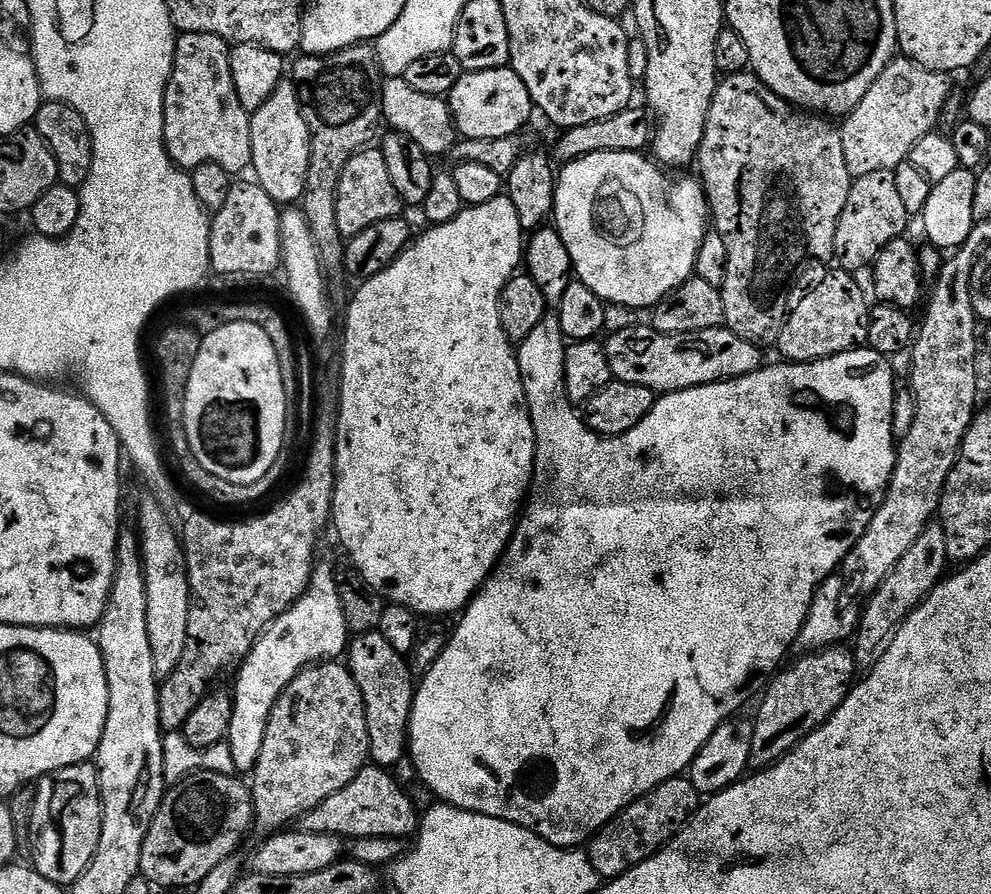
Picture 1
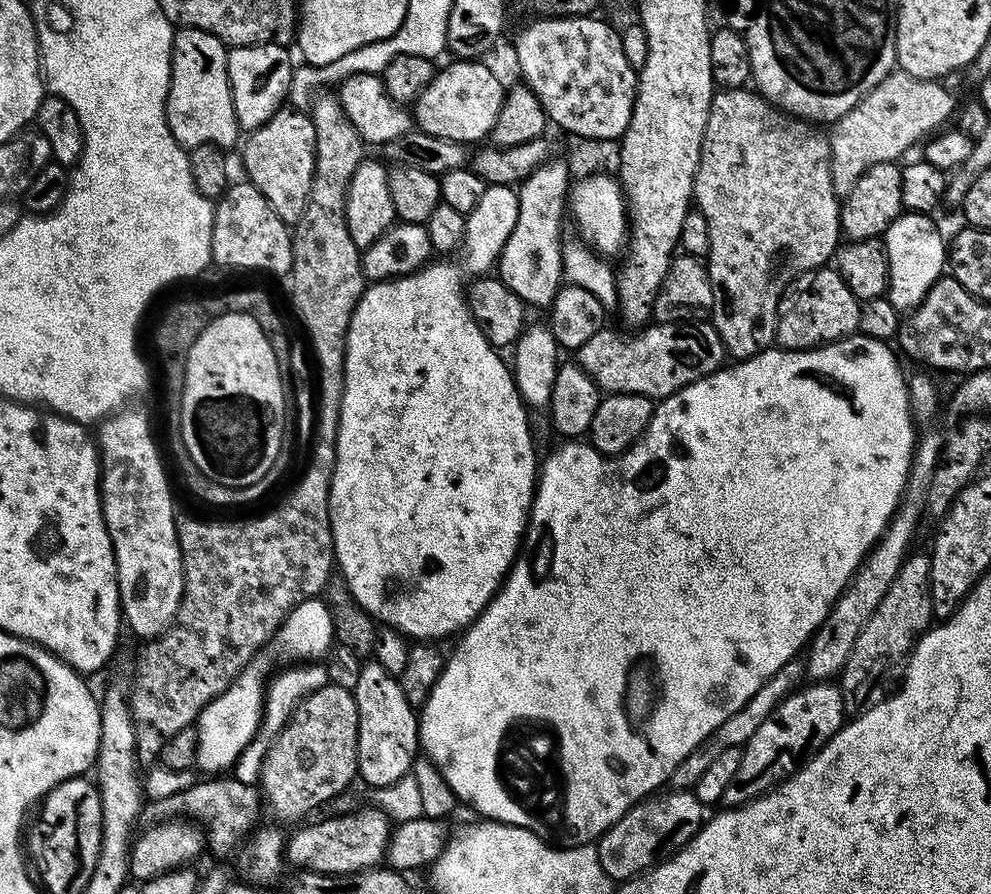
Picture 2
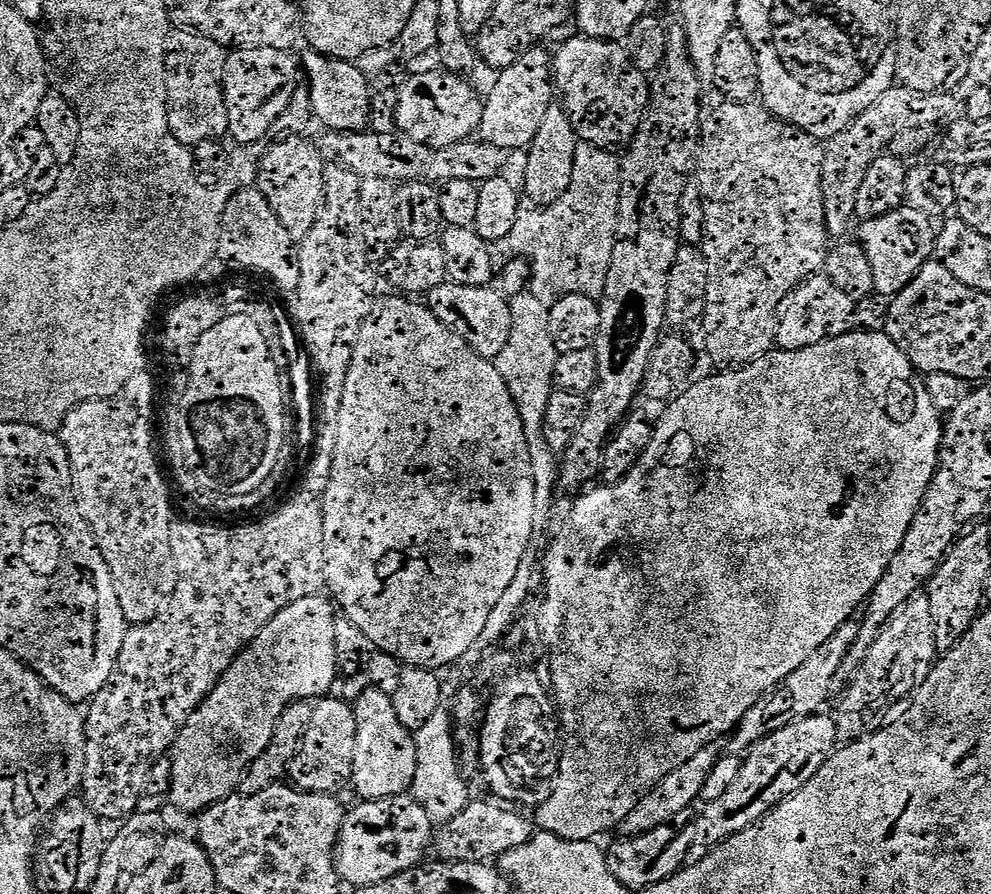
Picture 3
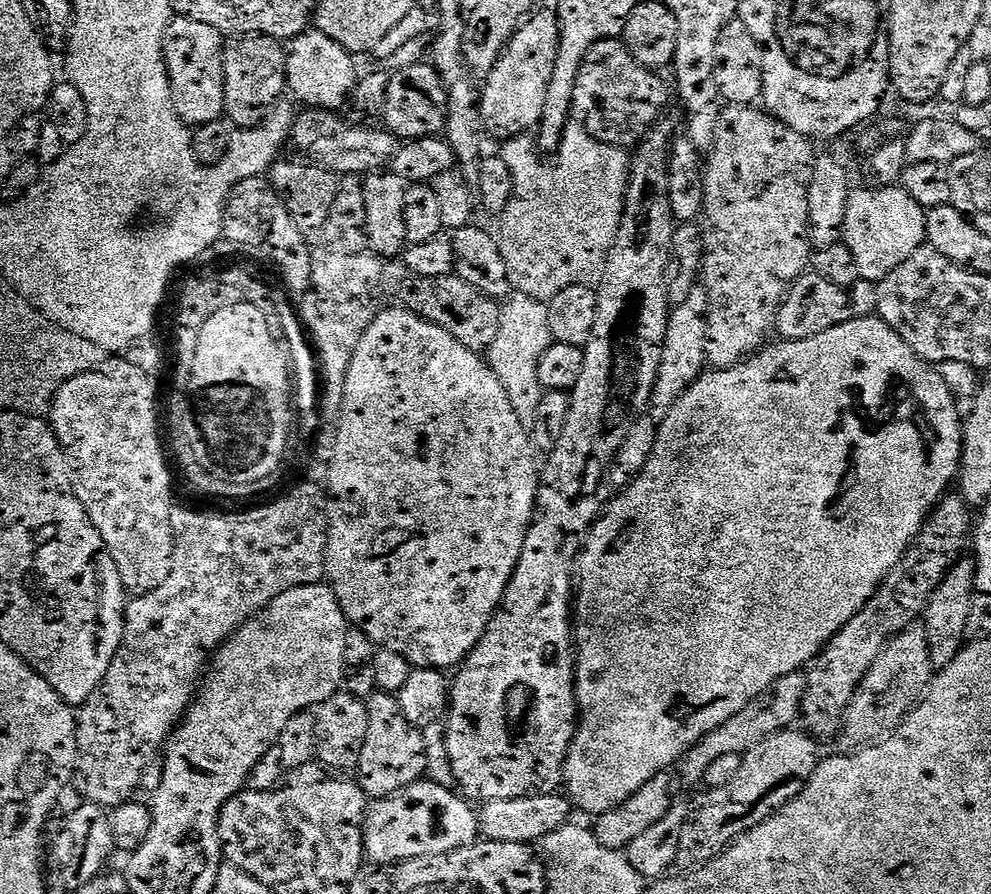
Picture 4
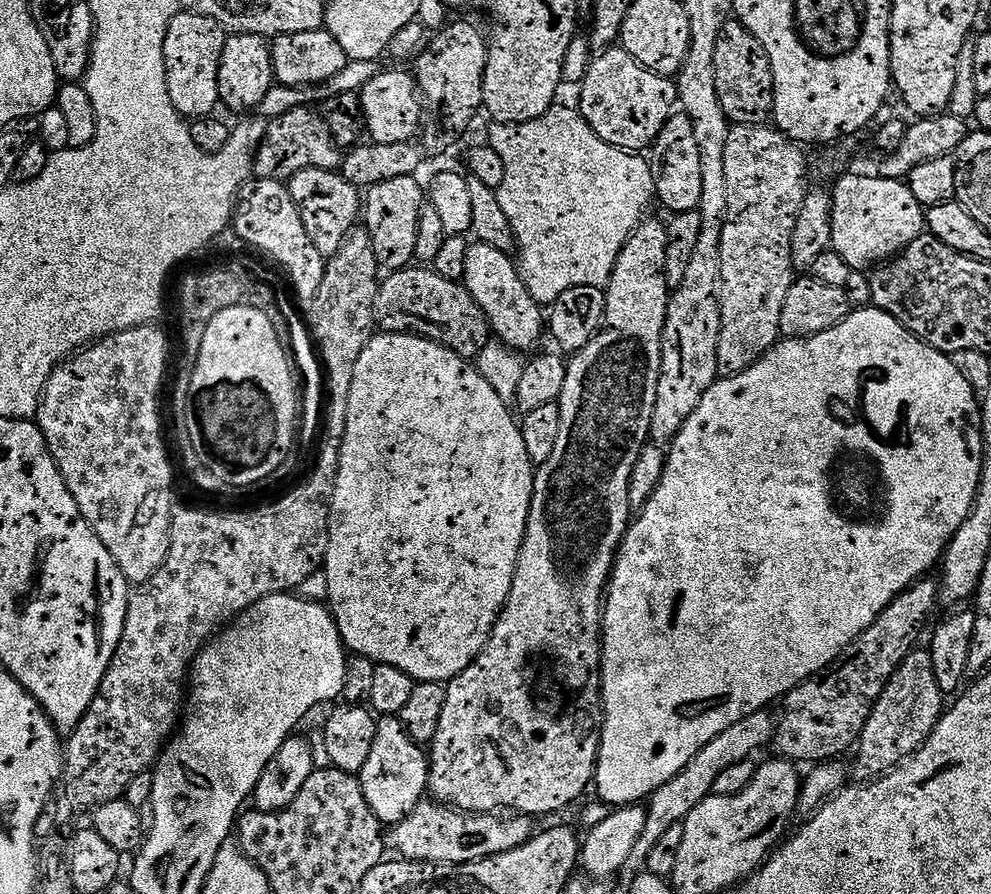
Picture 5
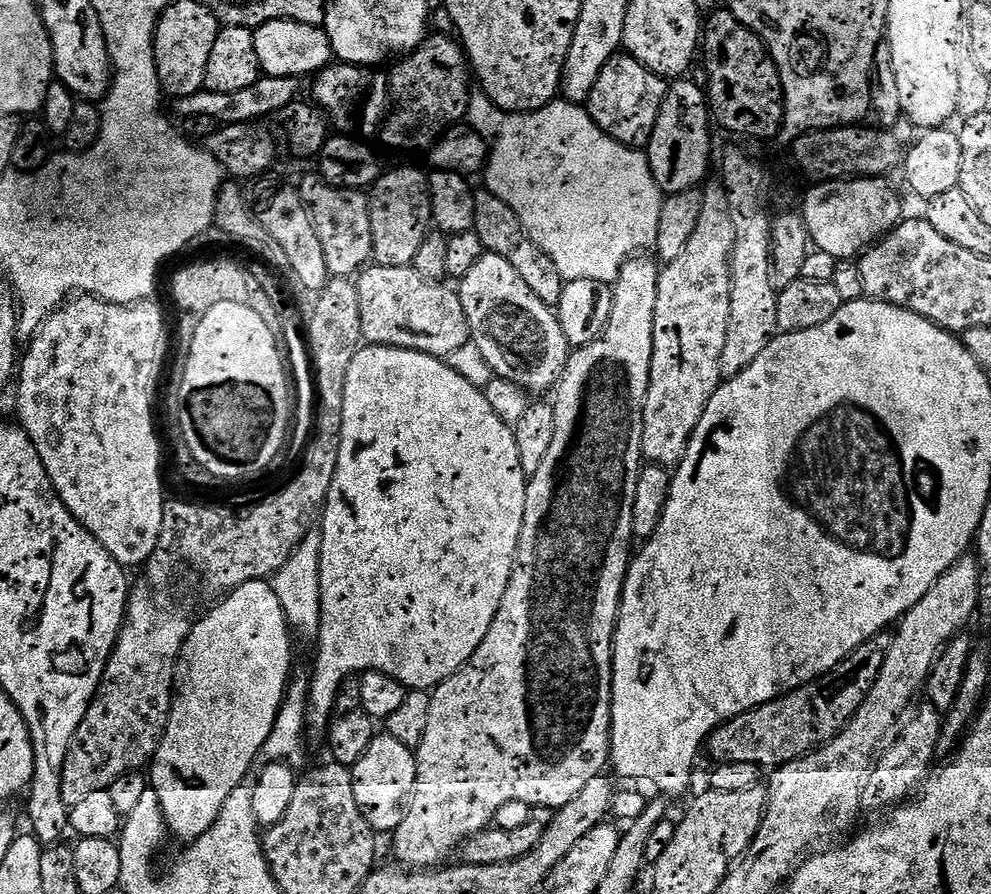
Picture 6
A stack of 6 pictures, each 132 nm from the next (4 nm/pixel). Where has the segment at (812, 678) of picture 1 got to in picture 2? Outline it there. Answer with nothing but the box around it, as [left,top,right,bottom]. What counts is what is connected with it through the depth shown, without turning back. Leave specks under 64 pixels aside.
[722,682,846,809]

